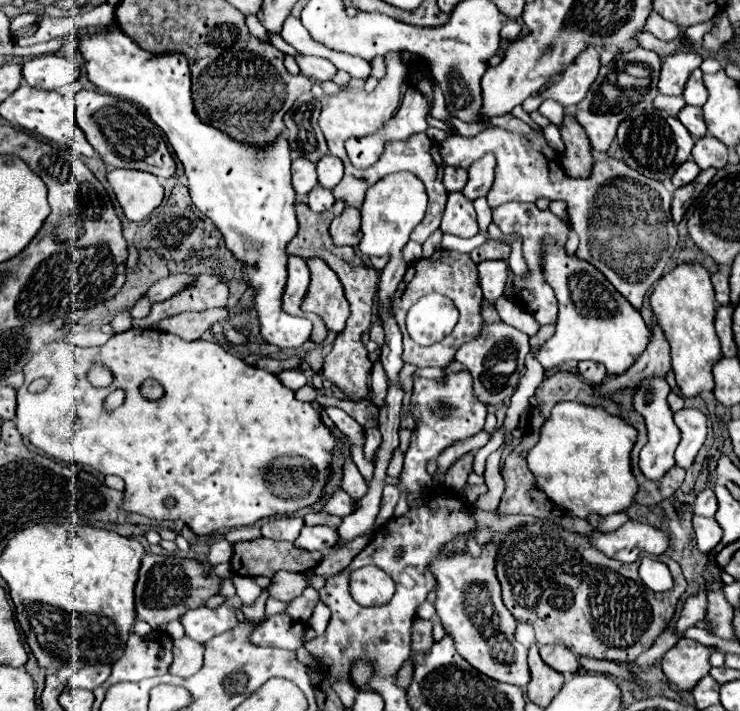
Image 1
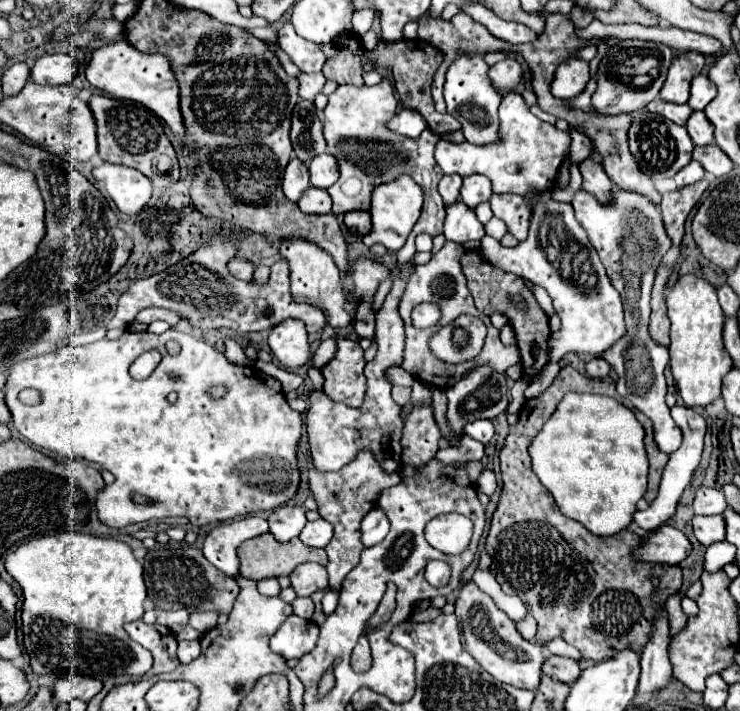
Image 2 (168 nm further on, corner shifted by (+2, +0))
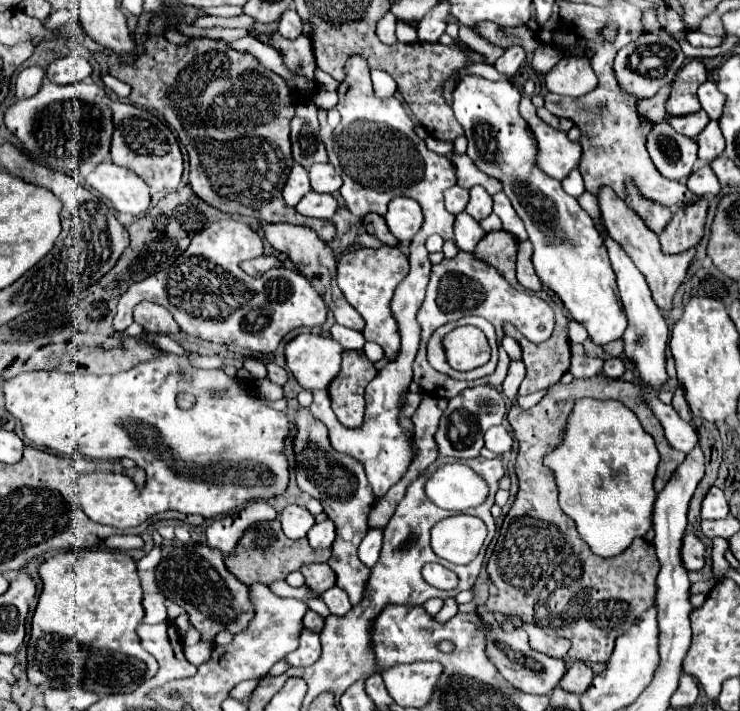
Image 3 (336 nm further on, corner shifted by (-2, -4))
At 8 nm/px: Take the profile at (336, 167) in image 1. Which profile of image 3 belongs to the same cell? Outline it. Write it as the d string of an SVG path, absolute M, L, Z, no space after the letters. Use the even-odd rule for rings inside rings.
M320 163L310 167L310 185L318 193L336 193L342 187L342 179L336 175L330 163Z

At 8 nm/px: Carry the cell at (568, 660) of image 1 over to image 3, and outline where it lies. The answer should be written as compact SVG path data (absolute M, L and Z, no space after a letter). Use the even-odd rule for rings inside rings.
M574 661L574 663L570 663L566 667L566 675L562 677L560 687L564 691L572 691L572 693L580 695L580 693L584 693L590 687L592 679L594 679L592 669L586 663L582 663L582 661Z

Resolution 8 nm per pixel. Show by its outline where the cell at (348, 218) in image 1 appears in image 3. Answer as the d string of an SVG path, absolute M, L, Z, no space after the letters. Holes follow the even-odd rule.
M368 213L368 215L364 215L364 219L362 219L362 223L364 223L364 231L366 233L370 233L372 237L376 237L376 239L380 239L384 245L396 245L398 241L396 241L396 237L386 229L386 221L384 221L384 217L382 215L376 215L376 213Z

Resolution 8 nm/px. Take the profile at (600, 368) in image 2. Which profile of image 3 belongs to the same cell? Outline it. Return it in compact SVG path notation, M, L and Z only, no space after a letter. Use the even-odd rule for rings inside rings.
M610 357L610 359L606 359L606 361L604 361L604 369L602 369L602 373L604 373L606 377L618 379L618 377L624 373L624 363L622 363L622 359L618 359L618 357Z

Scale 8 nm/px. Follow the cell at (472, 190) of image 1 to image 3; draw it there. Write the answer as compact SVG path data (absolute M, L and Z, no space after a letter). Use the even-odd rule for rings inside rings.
M472 187L466 213L472 215L476 221L488 217L492 213L492 195L484 187Z

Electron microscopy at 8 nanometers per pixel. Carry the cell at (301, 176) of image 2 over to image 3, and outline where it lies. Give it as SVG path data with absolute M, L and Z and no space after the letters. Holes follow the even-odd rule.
M294 165L292 171L290 171L290 175L288 175L288 181L286 181L286 185L284 185L284 191L282 191L286 205L296 207L298 201L300 201L308 191L312 191L310 179L308 179L308 171L306 171L302 165Z

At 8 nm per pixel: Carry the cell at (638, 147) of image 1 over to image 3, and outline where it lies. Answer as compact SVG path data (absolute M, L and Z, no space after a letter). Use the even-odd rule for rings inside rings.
M660 121L652 125L646 139L646 149L652 163L666 179L684 181L696 165L696 141L678 135L670 123Z

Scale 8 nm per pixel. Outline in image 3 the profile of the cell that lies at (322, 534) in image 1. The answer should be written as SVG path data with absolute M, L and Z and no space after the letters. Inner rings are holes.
M324 519L322 523L314 523L314 527L308 531L308 541L314 549L318 547L330 547L334 543L336 529L330 519Z

